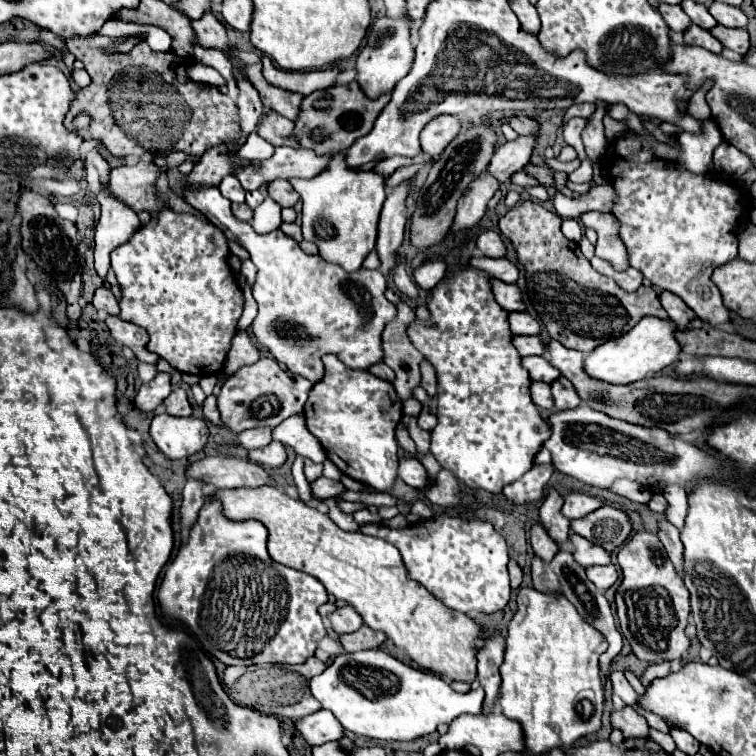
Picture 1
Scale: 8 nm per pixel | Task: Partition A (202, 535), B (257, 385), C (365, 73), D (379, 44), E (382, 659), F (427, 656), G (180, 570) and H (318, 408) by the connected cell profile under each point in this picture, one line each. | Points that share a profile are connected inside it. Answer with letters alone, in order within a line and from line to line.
A G
B
C D
E
F
H

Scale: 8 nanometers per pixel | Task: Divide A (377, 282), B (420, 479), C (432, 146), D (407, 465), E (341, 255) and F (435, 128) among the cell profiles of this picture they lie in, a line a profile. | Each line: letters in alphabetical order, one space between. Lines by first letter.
A
B D
C F
E

